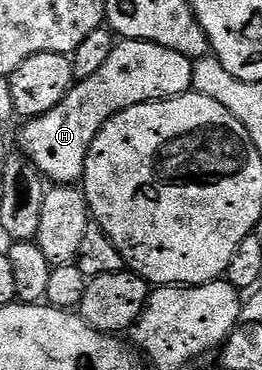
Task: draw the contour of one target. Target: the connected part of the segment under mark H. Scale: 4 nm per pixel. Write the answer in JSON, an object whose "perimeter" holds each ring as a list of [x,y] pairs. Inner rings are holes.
{"perimeter":[[[126,39],[117,42],[116,48],[106,57],[102,69],[90,77],[73,82],[65,97],[50,113],[39,115],[36,119],[27,120],[20,131],[20,147],[23,158],[29,159],[45,180],[56,185],[76,185],[84,178],[84,166],[90,145],[94,137],[119,111],[130,109],[143,103],[157,103],[159,99],[173,99],[179,95],[187,95],[192,91],[193,60],[182,53],[174,53],[174,49],[166,49],[157,43],[143,43],[137,39]]]}

